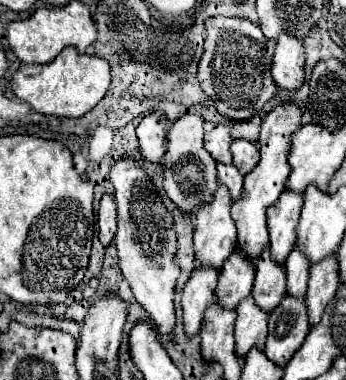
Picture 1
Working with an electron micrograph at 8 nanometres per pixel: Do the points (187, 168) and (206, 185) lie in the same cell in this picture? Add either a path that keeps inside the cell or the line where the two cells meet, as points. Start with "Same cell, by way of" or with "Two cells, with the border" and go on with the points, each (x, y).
Same cell, by way of (197, 177)

